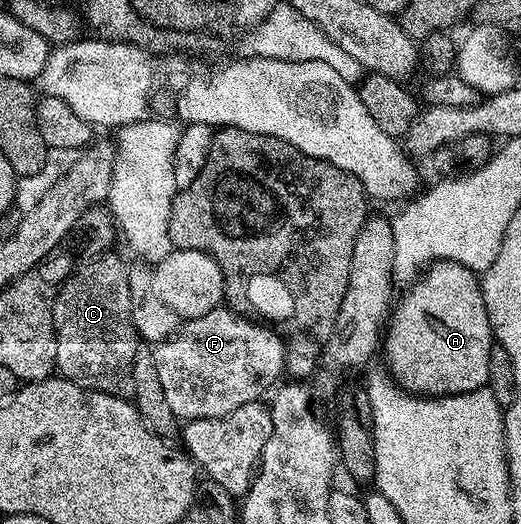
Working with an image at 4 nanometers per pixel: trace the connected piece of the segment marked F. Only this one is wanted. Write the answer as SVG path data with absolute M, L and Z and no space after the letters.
M221 305L210 313L202 313L202 317L187 320L172 338L155 344L152 347L155 368L175 418L187 421L222 417L234 413L234 409L242 405L263 400L264 390L286 371L285 340L272 331L275 330L271 326Z

